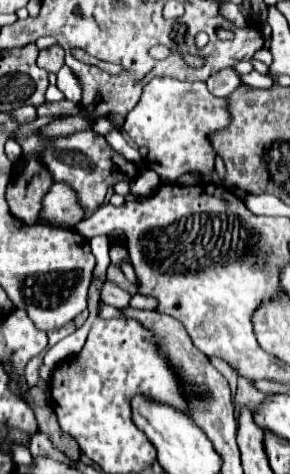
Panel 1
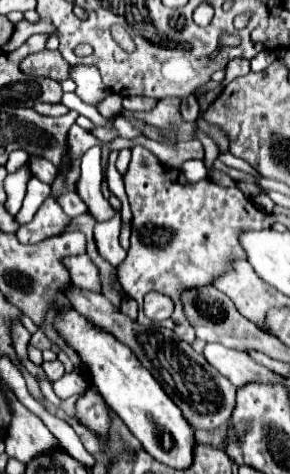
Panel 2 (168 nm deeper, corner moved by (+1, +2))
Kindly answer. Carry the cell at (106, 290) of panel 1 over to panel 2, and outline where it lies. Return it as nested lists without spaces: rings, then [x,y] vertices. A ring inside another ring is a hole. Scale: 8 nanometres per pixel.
[[[77,255],[77,257],[67,257],[65,267],[71,273],[71,281],[87,291],[97,291],[101,293],[101,279],[99,279],[99,269],[87,255]]]

